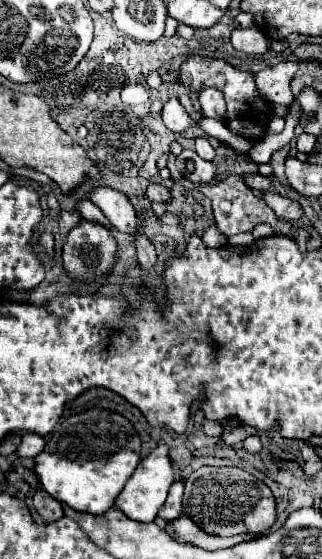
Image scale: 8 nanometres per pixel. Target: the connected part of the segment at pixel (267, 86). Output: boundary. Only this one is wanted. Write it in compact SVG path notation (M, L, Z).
M284 61L274 67L266 67L264 71L256 73L256 87L272 103L290 105L292 103L292 91L290 91L290 79L300 69L300 61Z

